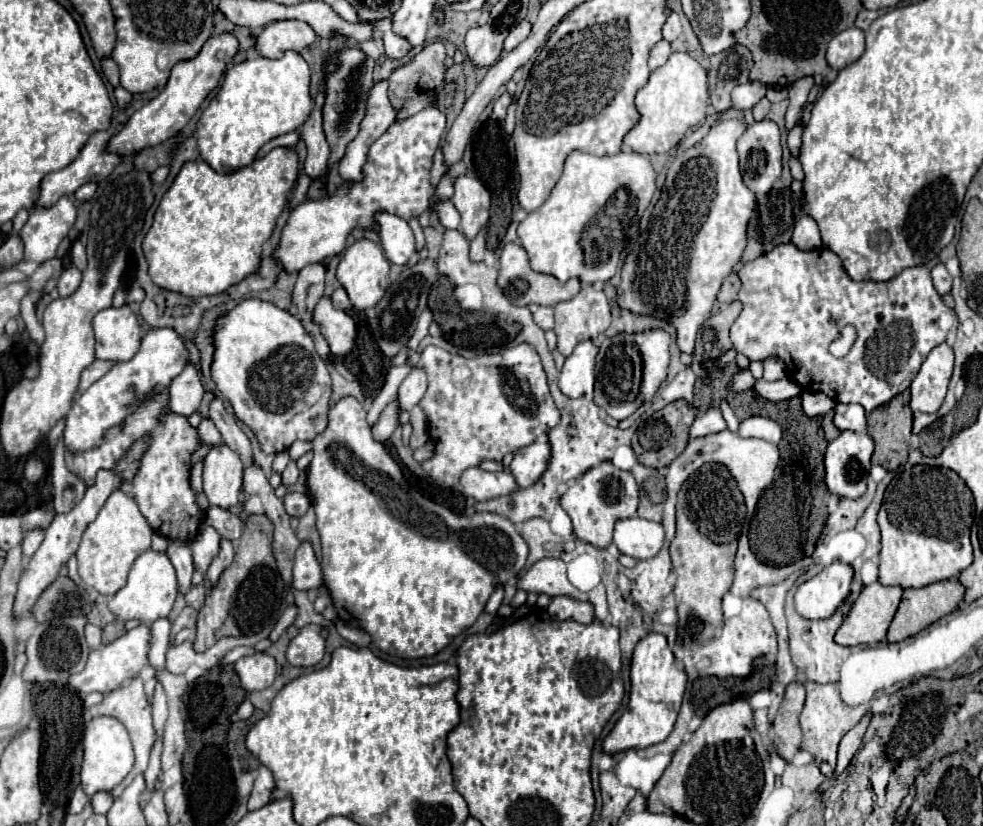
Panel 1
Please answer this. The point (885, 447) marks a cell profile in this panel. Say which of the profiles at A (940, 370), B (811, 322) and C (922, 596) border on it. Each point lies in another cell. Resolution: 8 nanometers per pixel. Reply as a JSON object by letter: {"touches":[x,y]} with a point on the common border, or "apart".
{"A":{"touches":[909,402]},"B":{"touches":[887,401]},"C":"apart"}

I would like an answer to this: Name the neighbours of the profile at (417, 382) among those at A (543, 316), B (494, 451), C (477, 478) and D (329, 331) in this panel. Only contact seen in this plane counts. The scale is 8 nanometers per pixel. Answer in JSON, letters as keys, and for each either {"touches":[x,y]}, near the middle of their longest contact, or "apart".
{"A":"apart","B":{"touches":[426,381]},"C":"apart","D":"apart"}

